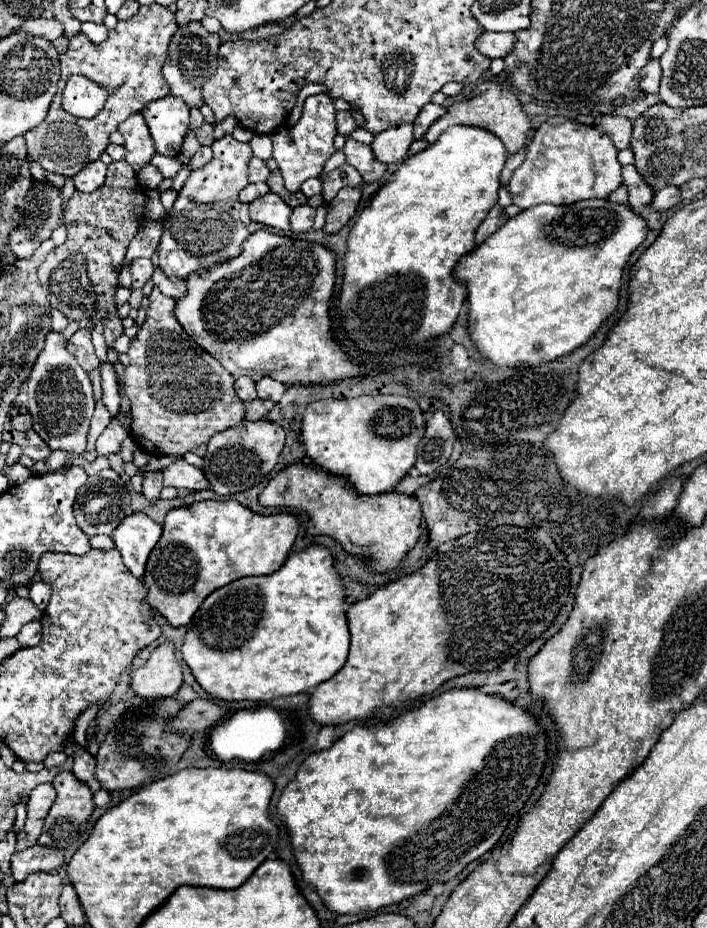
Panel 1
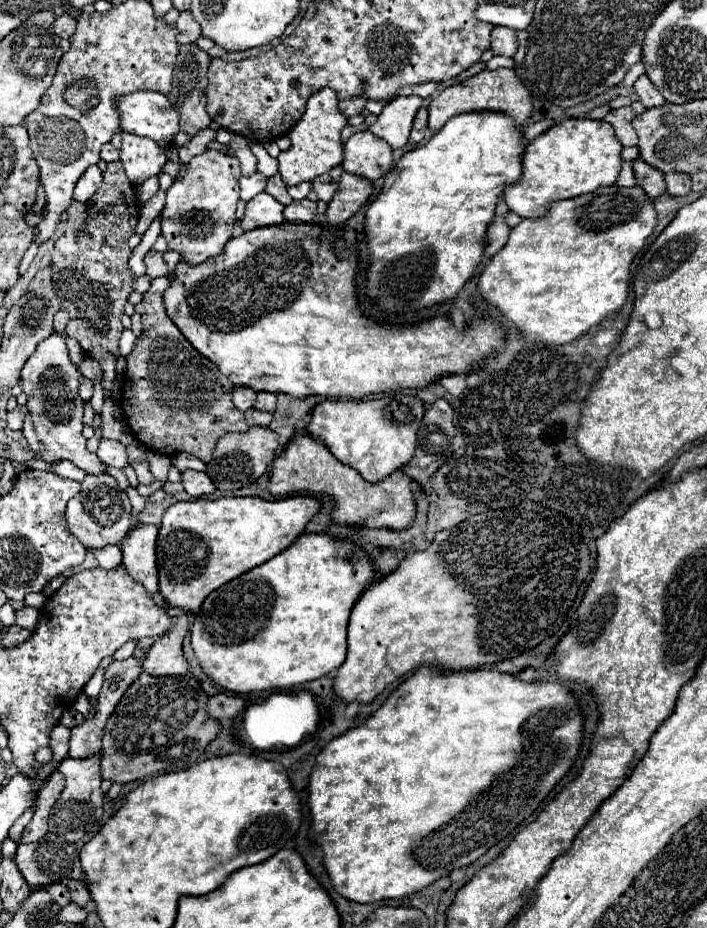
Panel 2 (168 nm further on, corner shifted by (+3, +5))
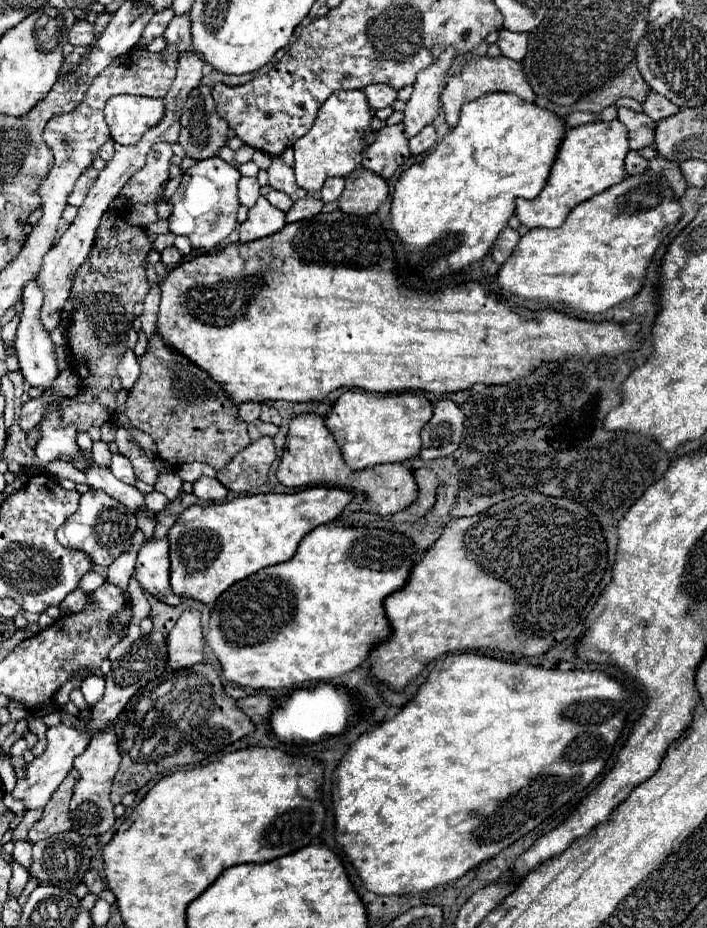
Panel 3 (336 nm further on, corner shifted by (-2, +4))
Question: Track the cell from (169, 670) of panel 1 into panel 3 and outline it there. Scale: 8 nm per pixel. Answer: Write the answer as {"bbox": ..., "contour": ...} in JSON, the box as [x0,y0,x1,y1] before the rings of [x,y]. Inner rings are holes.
{"bbox":[169,608,203,668],"contour":[[[189,608],[181,614],[175,628],[169,632],[169,668],[187,668],[203,662],[203,628],[197,610]]]}

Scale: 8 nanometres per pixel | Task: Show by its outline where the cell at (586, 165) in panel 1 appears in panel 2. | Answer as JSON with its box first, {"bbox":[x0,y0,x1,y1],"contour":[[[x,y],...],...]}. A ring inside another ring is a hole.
{"bbox":[504,119,622,217],"contour":[[[564,119],[526,145],[526,151],[522,155],[522,177],[516,183],[506,185],[504,201],[520,217],[540,217],[544,215],[546,205],[550,201],[570,199],[584,193],[592,193],[598,187],[614,185],[622,165],[620,151],[622,151],[622,145],[614,137],[614,129],[608,123],[594,121],[594,119]]]}

